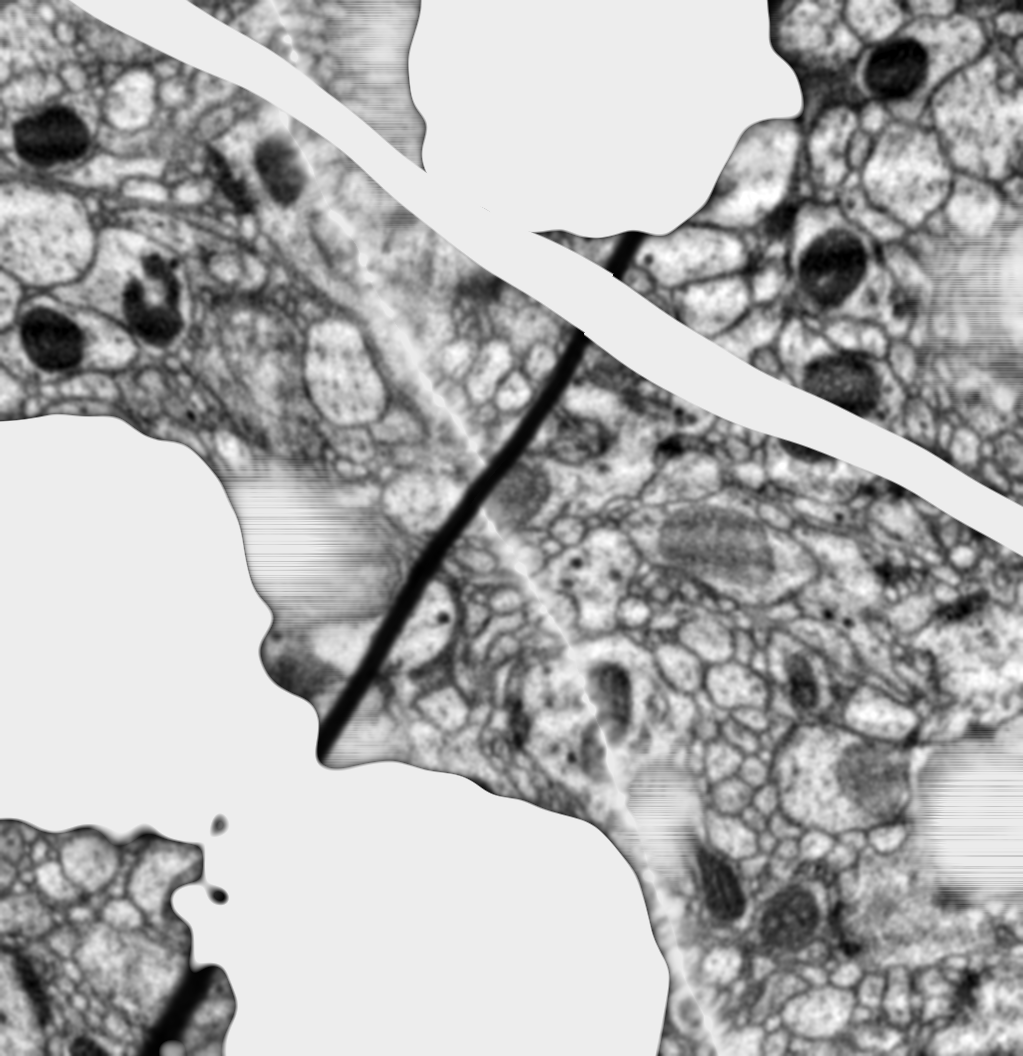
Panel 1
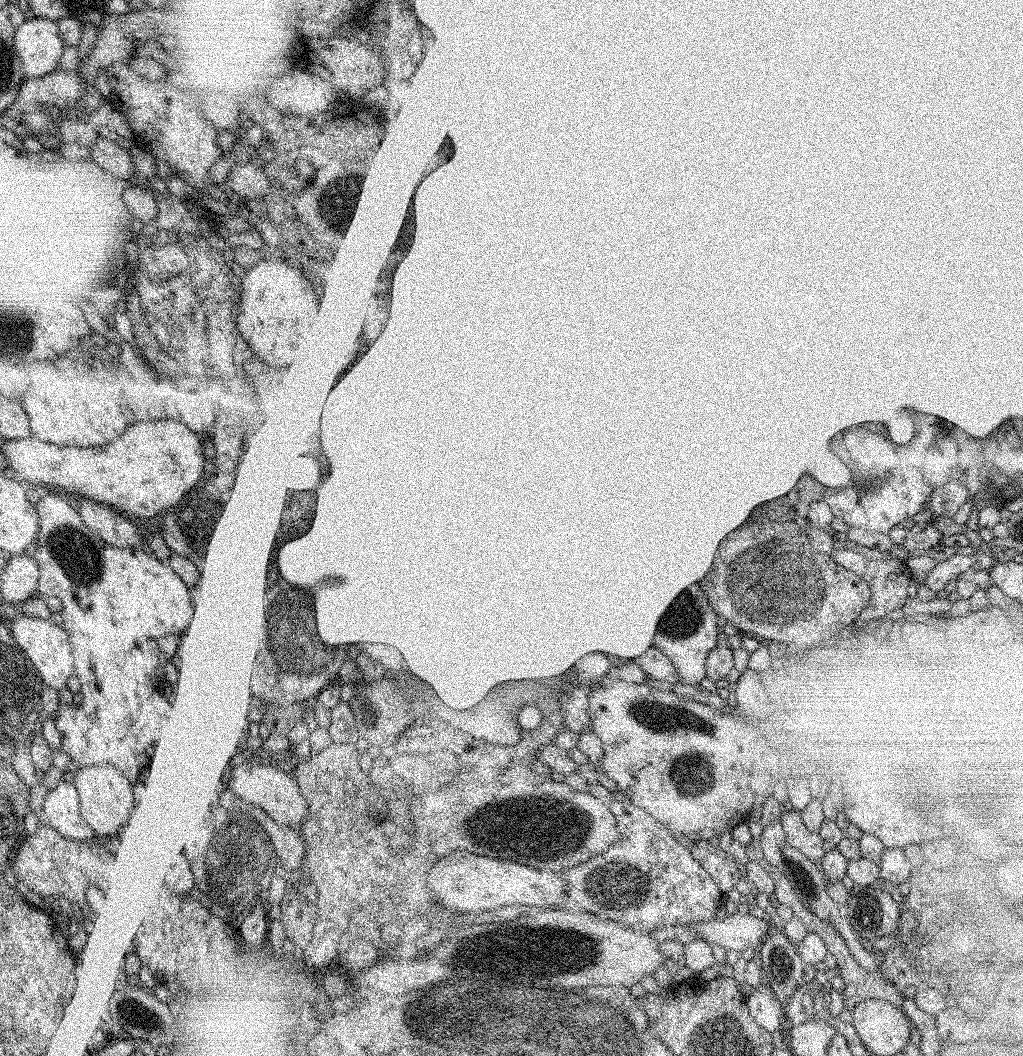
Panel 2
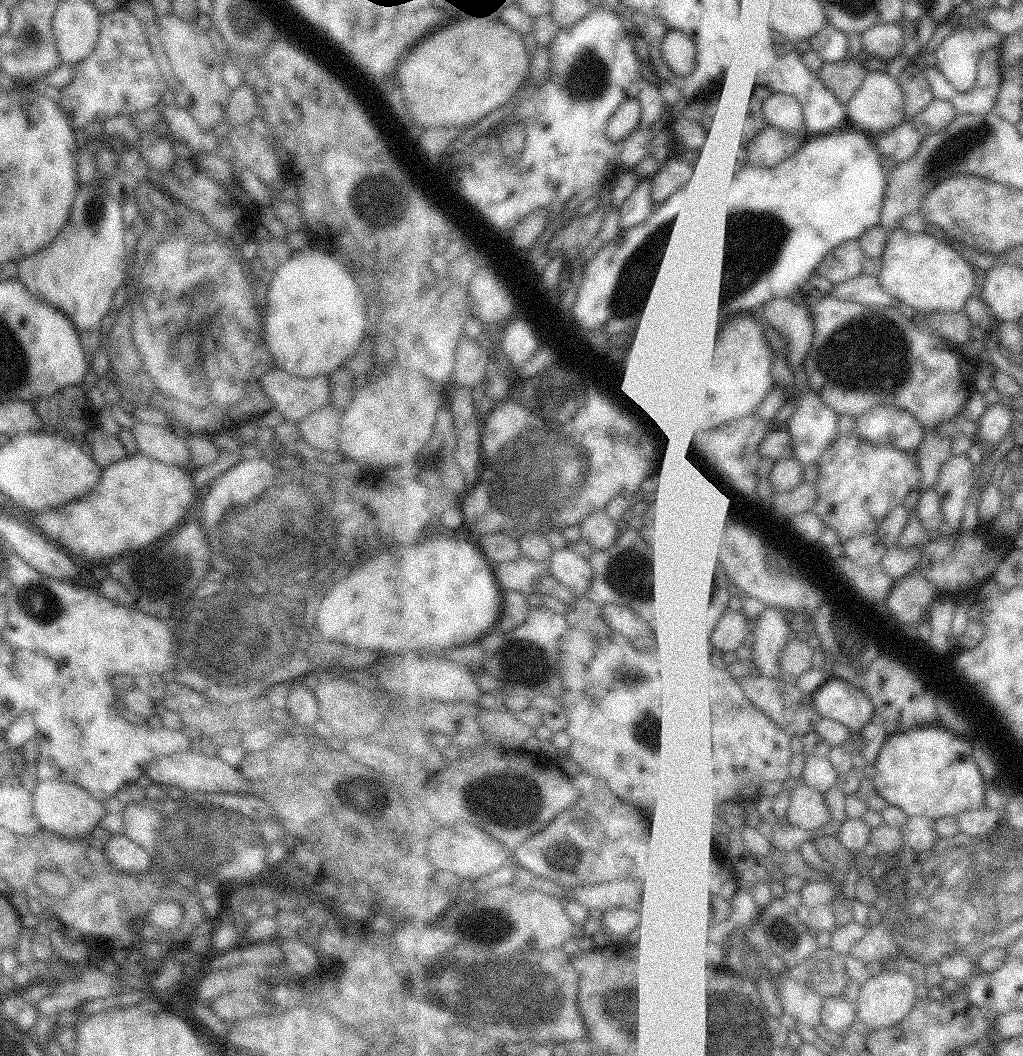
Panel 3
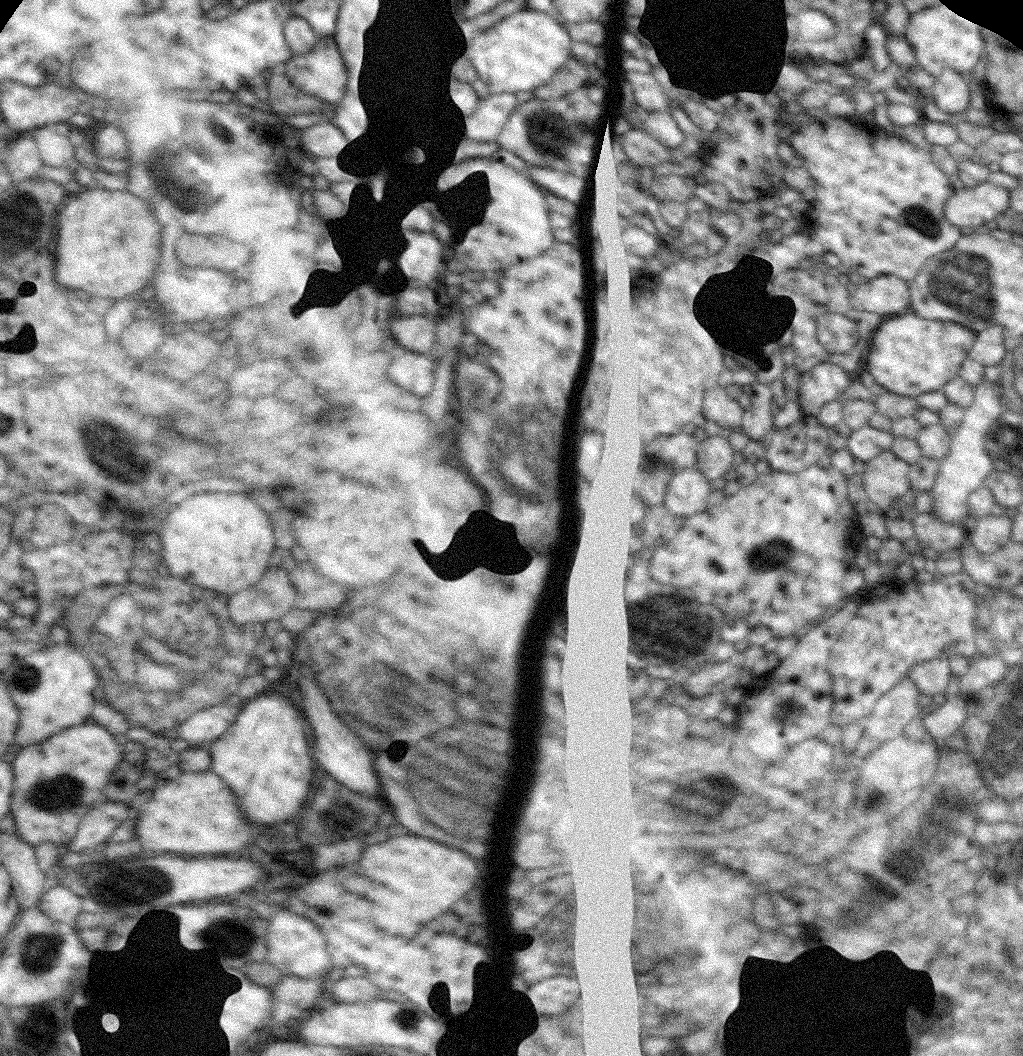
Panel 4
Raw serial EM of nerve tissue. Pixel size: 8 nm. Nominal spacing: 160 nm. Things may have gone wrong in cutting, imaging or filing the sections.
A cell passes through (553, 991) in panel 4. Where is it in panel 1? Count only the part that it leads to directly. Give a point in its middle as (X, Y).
(118, 912)

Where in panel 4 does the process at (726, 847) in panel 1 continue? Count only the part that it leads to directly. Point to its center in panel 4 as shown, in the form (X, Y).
(888, 475)

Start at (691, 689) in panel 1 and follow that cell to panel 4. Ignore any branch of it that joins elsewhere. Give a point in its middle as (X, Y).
(720, 406)

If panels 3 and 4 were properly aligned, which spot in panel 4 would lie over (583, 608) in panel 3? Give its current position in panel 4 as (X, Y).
(642, 536)

